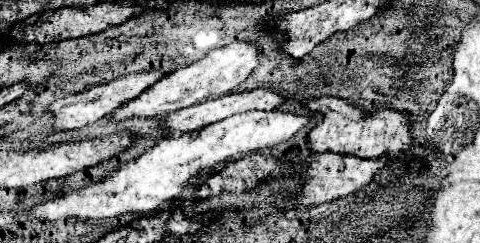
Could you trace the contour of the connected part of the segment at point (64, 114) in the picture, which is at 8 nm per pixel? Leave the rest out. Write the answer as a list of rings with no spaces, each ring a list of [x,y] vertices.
[[[155,69],[155,71],[137,71],[137,73],[127,73],[121,75],[105,85],[95,85],[91,89],[83,91],[83,97],[65,97],[65,99],[57,99],[49,109],[55,111],[57,119],[55,119],[55,129],[77,129],[89,123],[99,121],[103,115],[117,111],[125,101],[131,101],[135,97],[139,97],[145,89],[149,89],[149,85],[155,85],[161,77],[169,75],[163,69]]]

